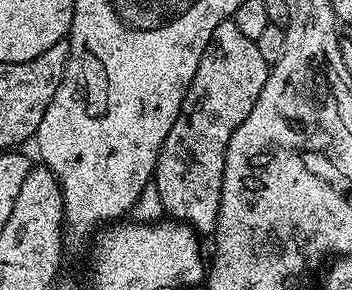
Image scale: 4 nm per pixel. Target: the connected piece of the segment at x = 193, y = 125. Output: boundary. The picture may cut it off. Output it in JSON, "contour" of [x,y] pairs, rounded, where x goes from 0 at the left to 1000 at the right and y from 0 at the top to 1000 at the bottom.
{"contour":[[[659,62],[628,76],[608,103],[563,214],[563,241],[551,241],[551,269],[528,310],[528,338],[517,352],[506,407],[494,434],[483,434],[472,490],[455,510],[438,631],[449,655],[449,683],[460,683],[469,734],[509,769],[540,776],[560,807],[611,803],[625,686],[642,631],[636,572],[648,562],[648,503],[662,493],[668,469],[659,466],[702,431],[705,400],[722,379],[756,297],[764,245],[767,228],[733,176],[727,141],[699,131],[699,117],[676,103],[668,66]]]}

